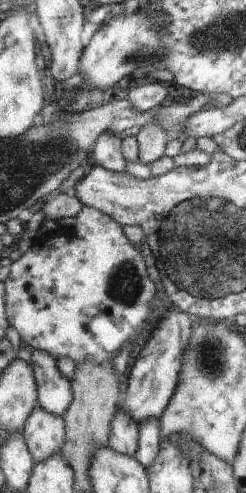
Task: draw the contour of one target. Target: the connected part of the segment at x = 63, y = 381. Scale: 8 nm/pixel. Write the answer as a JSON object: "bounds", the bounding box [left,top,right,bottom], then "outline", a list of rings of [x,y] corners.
{"bounds":[32,351,75,417],"outline":[[[33,351],[32,366],[40,387],[40,405],[64,417],[72,407],[75,396],[72,379],[67,379],[61,373],[58,360],[47,351]]]}

